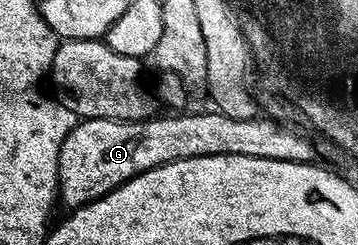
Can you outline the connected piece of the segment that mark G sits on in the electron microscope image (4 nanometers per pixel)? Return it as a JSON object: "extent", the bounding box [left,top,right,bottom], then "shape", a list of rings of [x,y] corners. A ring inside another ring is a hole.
{"extent":[58,111,318,211],"shape":[[[178,111],[173,115],[166,115],[170,117],[161,117],[161,115],[155,115],[145,121],[113,121],[112,119],[100,119],[99,117],[88,117],[79,120],[75,124],[72,131],[68,131],[68,135],[64,139],[64,143],[60,147],[60,155],[58,156],[58,201],[61,204],[67,205],[67,210],[73,211],[81,207],[81,205],[87,205],[89,201],[95,201],[100,199],[104,195],[108,195],[116,187],[120,187],[128,179],[132,179],[136,175],[140,175],[144,171],[148,171],[152,167],[160,167],[164,163],[172,163],[173,161],[179,161],[180,159],[196,159],[197,157],[203,157],[204,155],[252,155],[253,157],[259,157],[260,159],[280,159],[281,161],[309,161],[313,162],[314,157],[318,153],[318,149],[305,137],[305,132],[299,131],[297,128],[291,127],[288,124],[282,124],[279,121],[271,120],[265,115],[255,115],[248,119],[232,119],[228,115],[217,111],[209,111],[210,113],[190,113],[191,111]]]}

